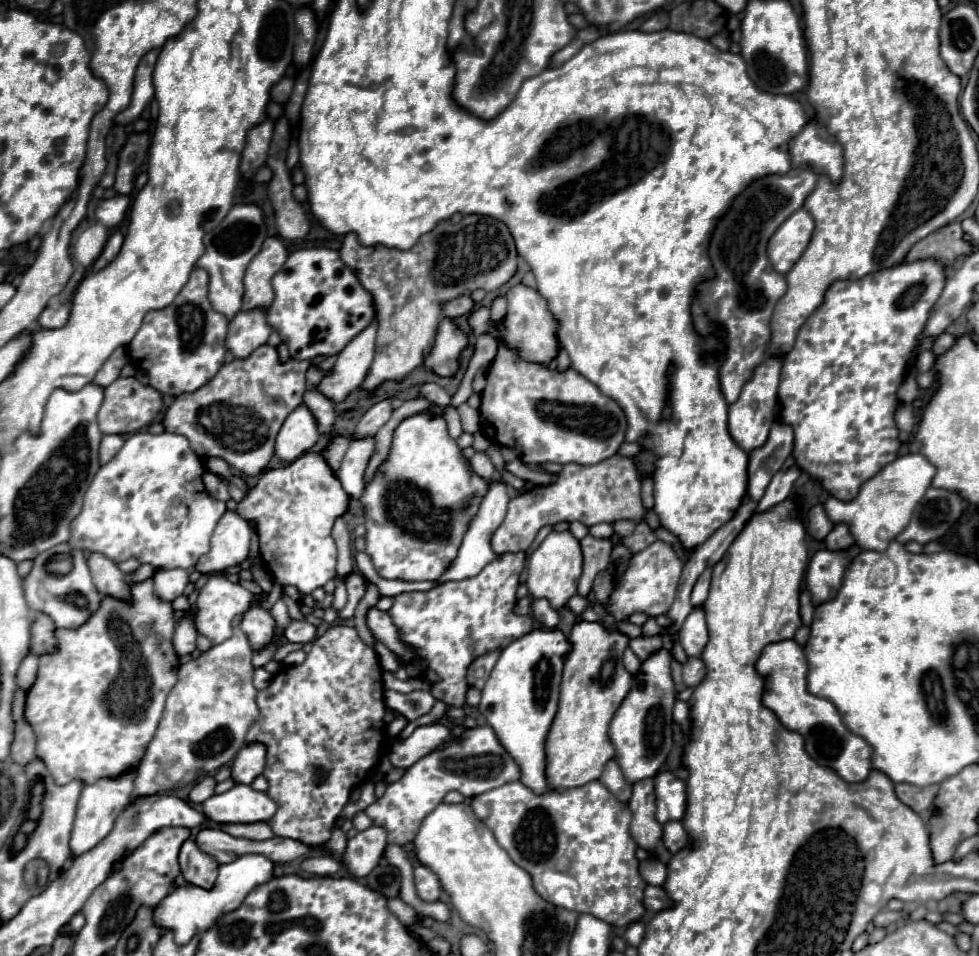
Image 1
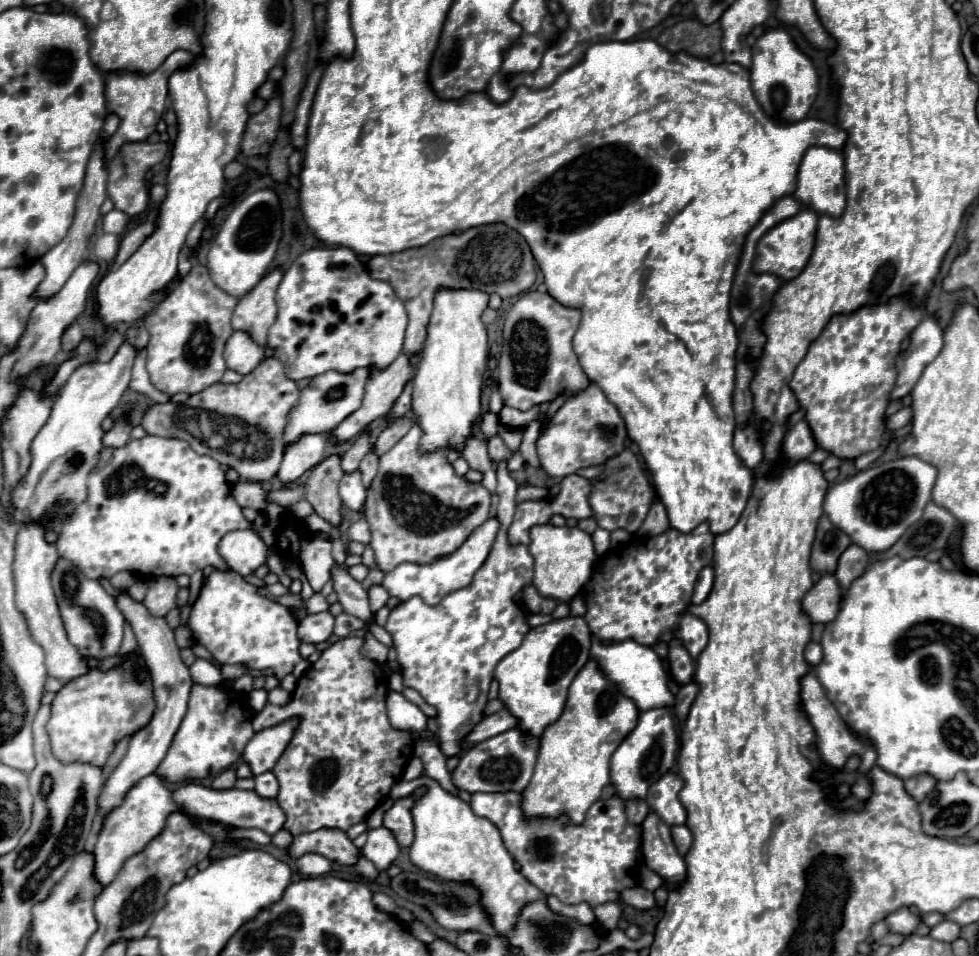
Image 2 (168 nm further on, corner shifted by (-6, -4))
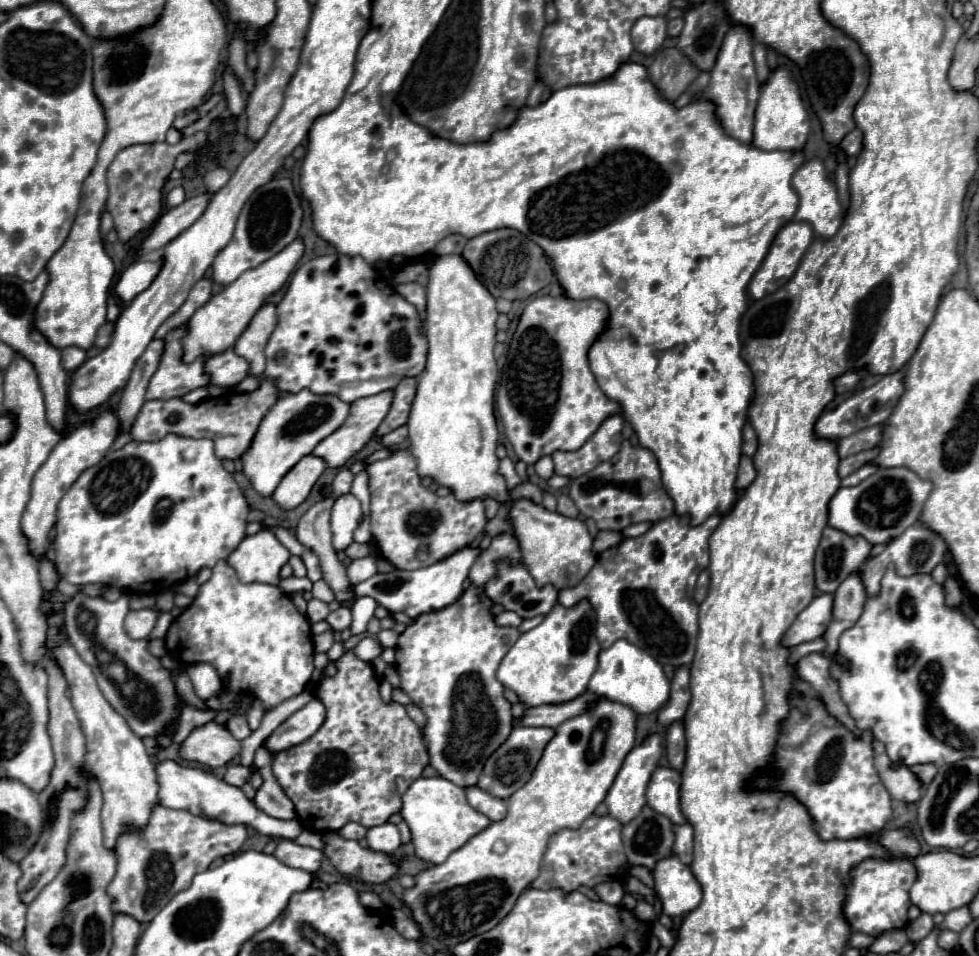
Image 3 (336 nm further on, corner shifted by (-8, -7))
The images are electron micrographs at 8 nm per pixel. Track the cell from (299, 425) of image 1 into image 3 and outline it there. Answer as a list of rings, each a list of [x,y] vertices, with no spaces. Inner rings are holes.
[[[305,455],[305,459],[301,459],[301,463],[297,463],[297,467],[293,467],[293,471],[289,471],[289,475],[285,475],[285,479],[281,479],[281,483],[277,485],[277,491],[273,493],[275,503],[283,509],[301,505],[325,467],[327,463],[323,459],[317,459],[317,455]]]

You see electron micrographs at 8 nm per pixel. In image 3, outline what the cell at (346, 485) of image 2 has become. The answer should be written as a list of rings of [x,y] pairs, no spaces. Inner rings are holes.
[[[345,493],[335,501],[331,513],[331,531],[333,531],[333,547],[337,551],[345,549],[353,541],[353,531],[361,521],[361,503],[355,495]]]

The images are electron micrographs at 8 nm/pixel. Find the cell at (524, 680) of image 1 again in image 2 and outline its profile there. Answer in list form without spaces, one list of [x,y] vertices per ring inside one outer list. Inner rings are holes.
[[[565,616],[531,628],[523,644],[497,664],[495,680],[499,682],[499,698],[515,716],[519,716],[521,730],[539,738],[543,730],[561,716],[569,684],[591,658],[589,648],[591,632],[585,618]]]

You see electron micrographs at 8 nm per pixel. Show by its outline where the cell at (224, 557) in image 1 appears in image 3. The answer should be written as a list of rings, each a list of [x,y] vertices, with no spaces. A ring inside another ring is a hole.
[[[261,529],[259,533],[255,535],[247,535],[233,551],[231,555],[227,557],[227,563],[237,571],[239,579],[243,583],[253,583],[253,581],[259,581],[259,583],[269,583],[269,585],[275,585],[279,581],[279,569],[289,561],[291,553],[289,549],[269,531],[269,529]]]

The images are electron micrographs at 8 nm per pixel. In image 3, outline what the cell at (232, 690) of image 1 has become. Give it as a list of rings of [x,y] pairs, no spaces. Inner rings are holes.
[[[217,721],[195,727],[179,747],[181,759],[201,763],[209,769],[227,765],[235,755],[239,755],[239,751],[241,741],[235,739],[231,731]]]

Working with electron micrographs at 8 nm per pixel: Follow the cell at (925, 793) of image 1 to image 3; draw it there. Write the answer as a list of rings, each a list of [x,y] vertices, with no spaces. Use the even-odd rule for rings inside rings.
[[[913,765],[911,767],[913,775],[917,775],[917,779],[921,781],[923,789],[927,789],[927,785],[933,781],[933,777],[937,775],[937,767],[935,765]]]

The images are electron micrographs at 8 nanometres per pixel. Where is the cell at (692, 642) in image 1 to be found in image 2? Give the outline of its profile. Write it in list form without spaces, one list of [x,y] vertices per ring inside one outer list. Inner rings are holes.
[[[703,522],[689,534],[669,528],[659,536],[627,544],[621,556],[617,556],[617,548],[601,556],[599,568],[595,568],[591,580],[581,588],[587,608],[585,620],[597,640],[613,642],[633,638],[643,646],[655,646],[659,638],[665,644],[677,638],[695,660],[707,646],[707,626],[701,618],[681,612],[681,602],[685,610],[691,602],[699,570],[711,564],[713,540],[715,536],[709,532],[709,524]]]

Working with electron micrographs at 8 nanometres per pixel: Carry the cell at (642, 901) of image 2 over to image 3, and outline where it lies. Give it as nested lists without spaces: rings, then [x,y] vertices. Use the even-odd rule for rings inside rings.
[[[611,881],[611,883],[601,883],[595,887],[595,893],[601,897],[603,903],[609,905],[621,905],[621,899],[625,895],[625,889],[621,885],[621,881]]]

